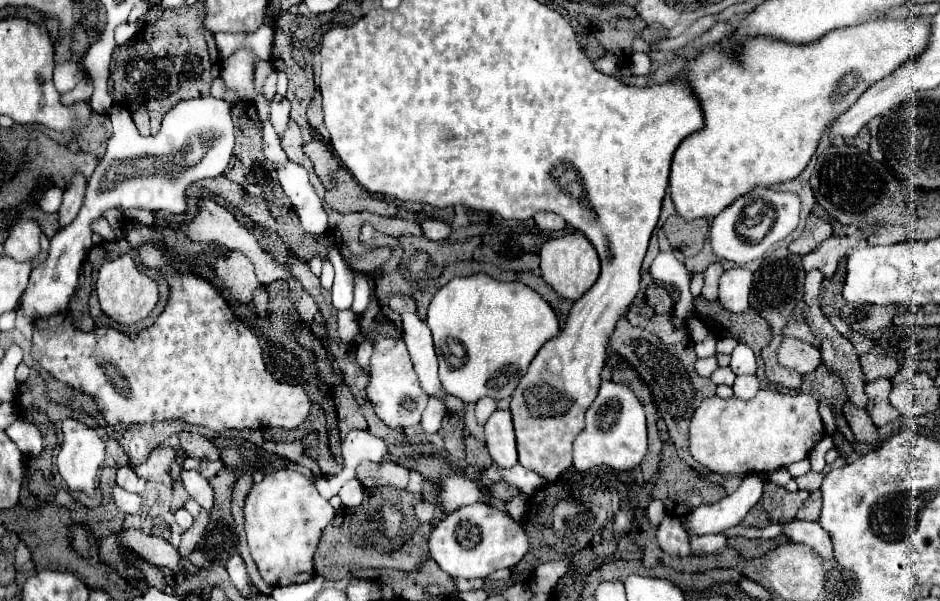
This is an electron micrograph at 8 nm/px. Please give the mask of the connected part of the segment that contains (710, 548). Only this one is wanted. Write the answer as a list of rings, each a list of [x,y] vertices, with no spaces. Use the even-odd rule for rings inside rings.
[[[691,534],[689,536],[689,546],[691,546],[691,554],[693,556],[709,556],[715,552],[721,552],[727,548],[729,538],[725,534]]]

